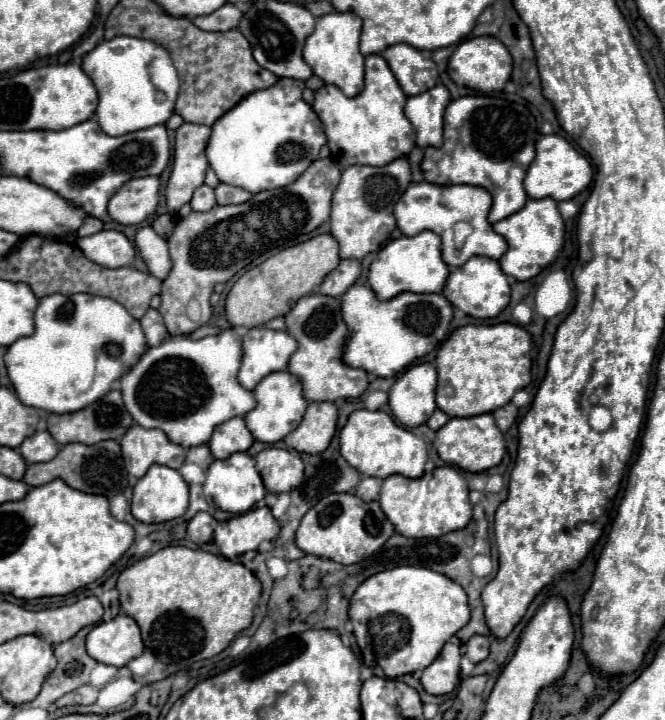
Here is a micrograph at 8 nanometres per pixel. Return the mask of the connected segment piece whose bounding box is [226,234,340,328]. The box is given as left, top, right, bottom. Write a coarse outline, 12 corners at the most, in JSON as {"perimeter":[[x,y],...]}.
{"perimeter":[[332,234],[244,272],[226,296],[232,326],[286,316],[340,262]]}

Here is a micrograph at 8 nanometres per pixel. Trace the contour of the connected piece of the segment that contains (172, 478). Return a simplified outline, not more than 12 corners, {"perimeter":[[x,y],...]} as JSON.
{"perimeter":[[154,464],[134,486],[132,516],[168,522],[188,510],[188,484]]}

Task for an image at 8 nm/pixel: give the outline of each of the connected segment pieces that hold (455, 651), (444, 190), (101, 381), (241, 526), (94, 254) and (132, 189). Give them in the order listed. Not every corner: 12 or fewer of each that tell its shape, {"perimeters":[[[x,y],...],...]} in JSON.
{"perimeters":[[[446,642],[422,670],[428,694],[450,694],[460,680],[460,646]],[[410,182],[394,206],[400,232],[441,238],[442,259],[498,260],[508,242],[488,222],[480,186]],[[40,300],[4,362],[22,404],[100,400],[144,350],[116,300]],[[262,506],[220,522],[214,542],[228,560],[274,540],[280,526]],[[116,230],[78,238],[86,258],[106,268],[132,266],[136,248]],[[160,178],[126,182],[108,202],[120,224],[140,224],[160,202]]]}

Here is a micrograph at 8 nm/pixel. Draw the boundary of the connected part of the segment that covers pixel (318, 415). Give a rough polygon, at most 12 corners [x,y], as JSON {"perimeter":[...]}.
{"perimeter":[[312,402],[284,442],[320,454],[336,432],[334,402]]}

